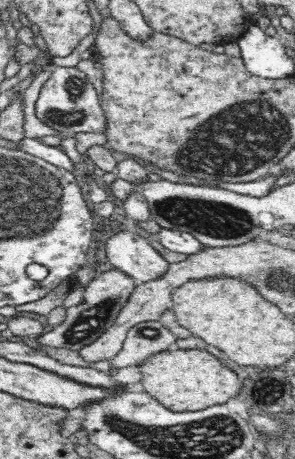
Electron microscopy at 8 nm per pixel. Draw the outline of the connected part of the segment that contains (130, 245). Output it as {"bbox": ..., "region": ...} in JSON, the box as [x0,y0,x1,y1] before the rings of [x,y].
{"bbox":[105,231,169,283],"region":[[[120,231],[112,235],[105,246],[110,263],[138,283],[159,279],[169,269],[169,262],[140,234]]]}

